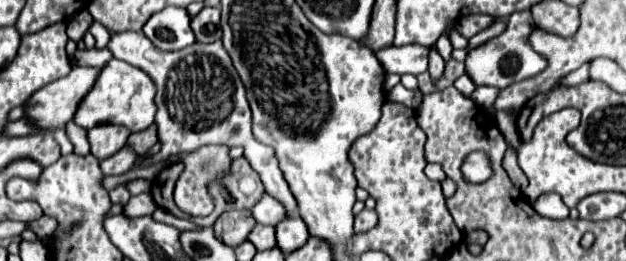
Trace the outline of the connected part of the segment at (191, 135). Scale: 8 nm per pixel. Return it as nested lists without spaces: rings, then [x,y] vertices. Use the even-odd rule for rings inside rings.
[[[124,31],[116,33],[110,39],[108,49],[116,59],[126,61],[132,67],[138,67],[144,73],[148,73],[156,85],[154,103],[158,107],[156,125],[160,153],[140,165],[135,164],[134,169],[164,161],[178,153],[192,153],[204,145],[228,145],[228,147],[242,145],[244,157],[250,161],[252,169],[260,175],[266,193],[278,199],[286,207],[288,215],[296,215],[298,209],[296,199],[278,167],[274,149],[262,145],[252,135],[252,113],[246,99],[246,91],[230,61],[230,55],[222,47],[222,41],[214,41],[212,45],[194,43],[186,49],[166,53],[156,49],[144,33]]]

